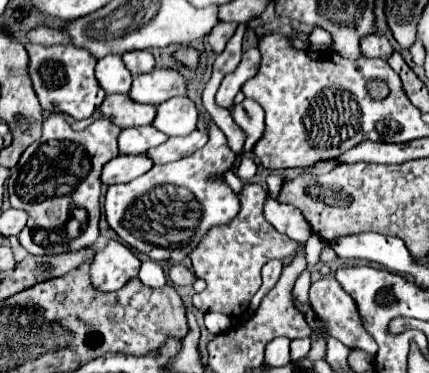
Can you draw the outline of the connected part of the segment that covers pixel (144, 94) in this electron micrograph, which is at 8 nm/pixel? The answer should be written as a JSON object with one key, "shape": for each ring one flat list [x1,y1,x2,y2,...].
{"shape":[[155,69,145,75,137,75,129,91,137,103,159,105,171,97,187,95,187,81,175,69]]}

